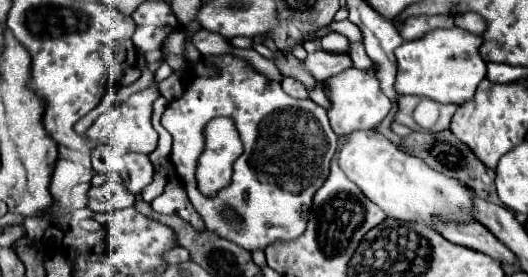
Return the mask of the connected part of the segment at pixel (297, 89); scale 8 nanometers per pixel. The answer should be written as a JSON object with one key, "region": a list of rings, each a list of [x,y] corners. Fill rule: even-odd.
{"region":[[[283,76],[283,82],[281,82],[283,90],[295,98],[307,98],[307,88],[303,82],[291,78],[291,76]]]}

